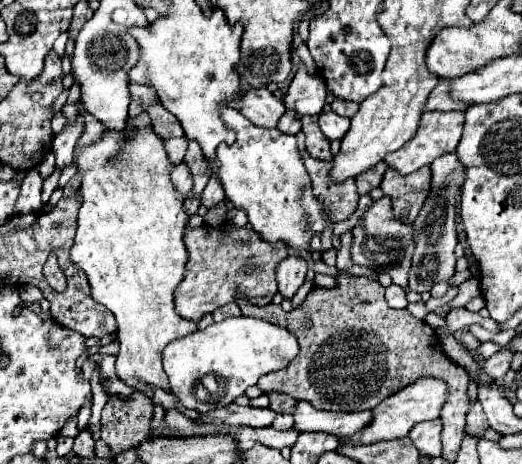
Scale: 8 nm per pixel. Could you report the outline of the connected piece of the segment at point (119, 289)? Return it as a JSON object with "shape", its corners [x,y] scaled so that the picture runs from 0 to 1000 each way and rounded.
{"shape":[[[165,246],[165,280],[149,306],[142,353],[157,384],[157,444],[149,466],[149,500],[142,513],[142,530],[134,539],[138,565],[165,586],[176,642],[207,664],[226,694],[226,780],[222,802],[226,815],[261,841],[280,845],[287,858],[295,853],[295,836],[326,841],[322,815],[310,793],[310,754],[322,737],[368,720],[379,703],[356,685],[349,685],[333,668],[333,625],[352,599],[360,543],[349,522],[352,491],[360,483],[360,461],[352,453],[352,427],[337,414],[326,371],[333,353],[322,345],[314,323],[314,306],[295,289],[291,276],[257,280],[257,289],[241,284],[203,284],[180,250]]]}

